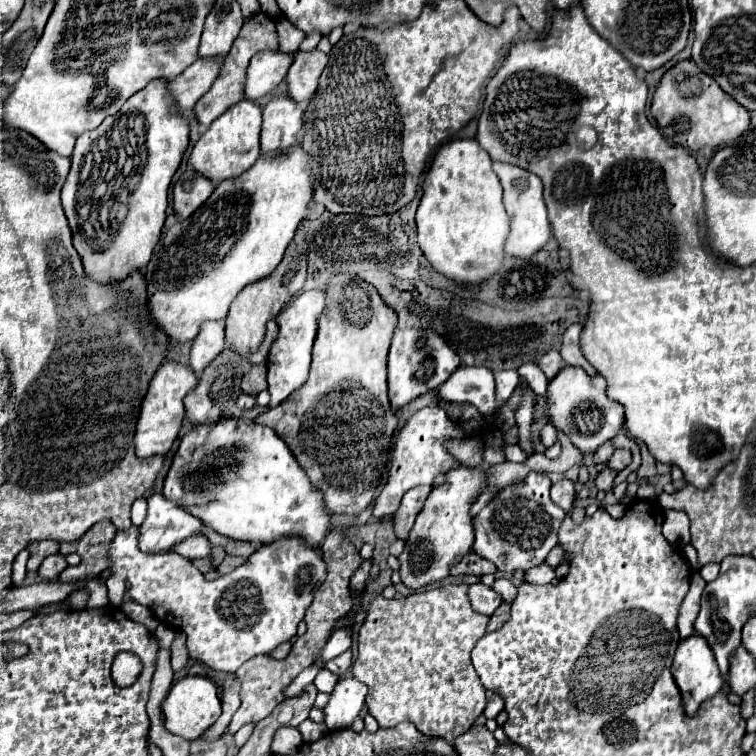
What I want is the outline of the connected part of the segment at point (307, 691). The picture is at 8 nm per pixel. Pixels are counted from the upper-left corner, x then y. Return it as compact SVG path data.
M311 683L310 686L306 686L306 688L302 690L300 696L294 696L294 698L288 698L288 700L286 700L286 704L292 706L292 710L294 710L294 716L292 716L292 720L290 720L290 726L300 726L300 724L308 718L310 708L314 706L316 694L318 694L318 690L316 690L316 686Z

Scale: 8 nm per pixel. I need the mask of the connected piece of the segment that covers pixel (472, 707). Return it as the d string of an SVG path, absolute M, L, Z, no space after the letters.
M448 584L402 600L386 600L378 596L370 602L364 628L358 632L358 658L352 666L352 676L368 686L366 706L380 728L412 722L424 736L444 738L452 744L454 738L464 734L484 712L486 688L470 664L470 652L484 636L490 618L472 610L466 592L466 584Z

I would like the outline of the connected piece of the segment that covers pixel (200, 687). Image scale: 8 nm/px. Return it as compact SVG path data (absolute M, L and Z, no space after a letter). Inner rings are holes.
M186 676L172 684L166 700L162 702L162 716L164 716L164 728L170 734L182 736L186 740L194 740L204 734L206 728L210 728L218 716L222 714L220 696L216 690L216 684L202 676Z

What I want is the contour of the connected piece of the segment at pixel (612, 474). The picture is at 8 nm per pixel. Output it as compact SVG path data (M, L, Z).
M604 466L604 468L600 468L600 472L598 472L598 476L596 476L596 488L600 488L600 490L604 490L604 492L608 492L608 490L612 490L612 482L614 482L614 478L616 478L616 470L612 470L612 468L608 468L608 466Z

